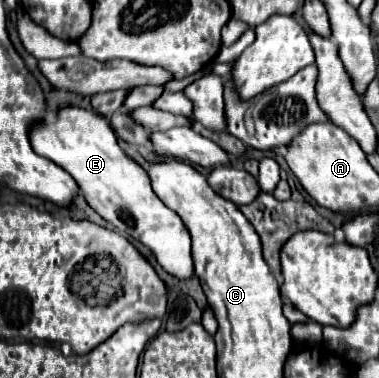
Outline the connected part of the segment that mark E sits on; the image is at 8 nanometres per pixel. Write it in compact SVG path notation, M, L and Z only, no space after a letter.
M65 106L57 114L57 122L43 122L31 130L33 150L69 172L83 190L91 208L117 228L133 228L131 236L147 246L161 268L175 278L191 278L195 274L191 256L191 234L181 216L167 208L153 192L147 172L119 148L109 122L89 110Z

